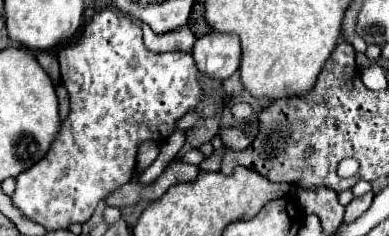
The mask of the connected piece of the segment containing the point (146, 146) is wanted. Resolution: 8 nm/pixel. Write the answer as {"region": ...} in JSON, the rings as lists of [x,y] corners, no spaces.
{"region":[[[144,142],[138,150],[138,168],[140,170],[146,170],[156,158],[158,158],[158,152],[160,152],[160,146],[154,144],[154,142]]]}

